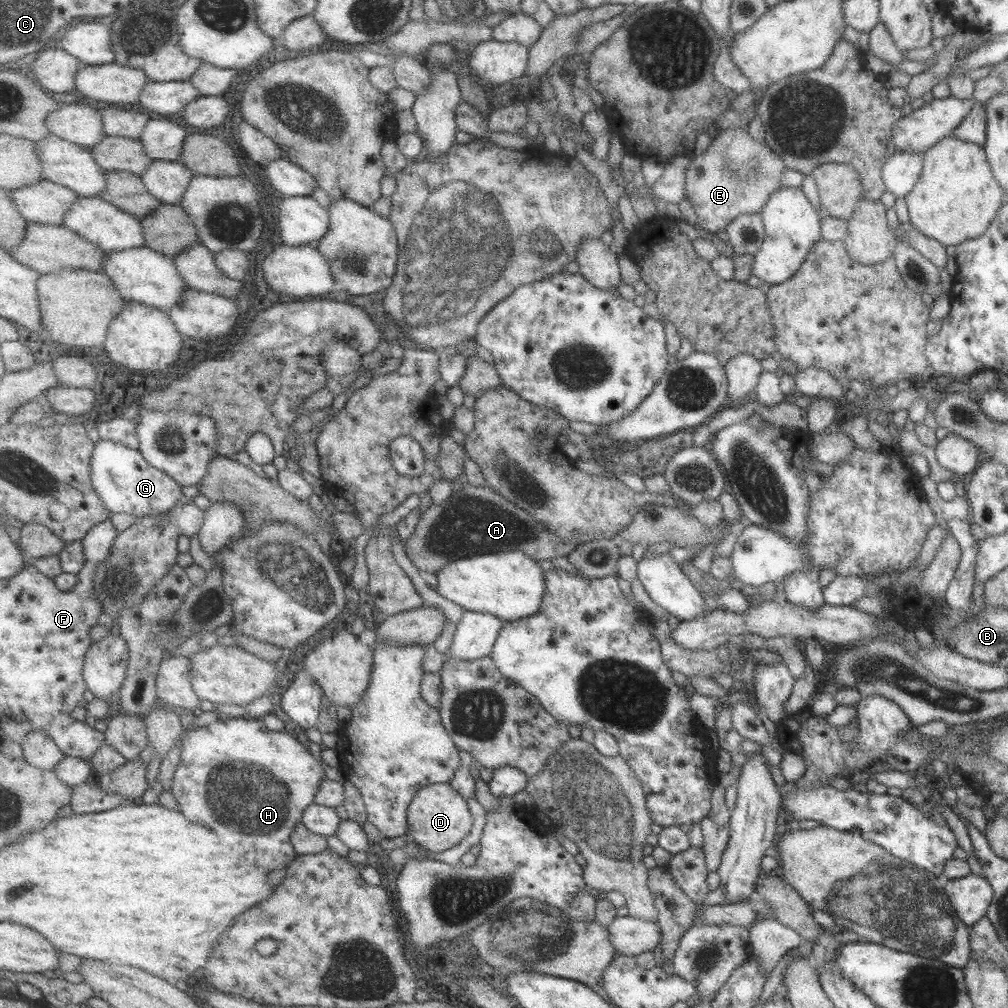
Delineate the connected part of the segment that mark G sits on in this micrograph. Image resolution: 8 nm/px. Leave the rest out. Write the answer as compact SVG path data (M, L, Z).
M100 439L93 458L95 487L112 512L126 512L139 518L172 511L184 498L183 484L156 468L141 450L115 440Z

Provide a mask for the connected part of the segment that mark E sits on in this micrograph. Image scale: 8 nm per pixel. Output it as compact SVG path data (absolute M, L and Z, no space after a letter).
M728 128L718 131L712 129L711 135L713 140L707 149L707 155L694 157L686 170L685 199L690 202L697 214L697 228L722 235L728 224L737 216L761 212L770 200L772 192L781 188L780 179L786 169L780 156L776 156L776 151L770 149L765 142L752 140L747 128Z

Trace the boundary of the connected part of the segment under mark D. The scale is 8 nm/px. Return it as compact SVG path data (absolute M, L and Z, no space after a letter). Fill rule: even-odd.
M438 783L424 787L416 795L415 802L412 803L409 811L409 821L411 824L410 839L419 842L428 850L446 852L458 846L464 838L472 834L476 818L470 810L467 797L459 789L454 788L451 783Z

